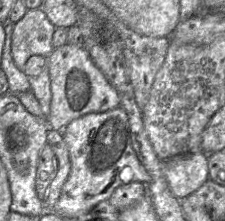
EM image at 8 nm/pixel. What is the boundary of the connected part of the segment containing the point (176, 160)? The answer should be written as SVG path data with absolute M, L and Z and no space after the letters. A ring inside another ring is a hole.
M187 153L162 161L167 184L175 197L184 199L209 178L208 154Z

